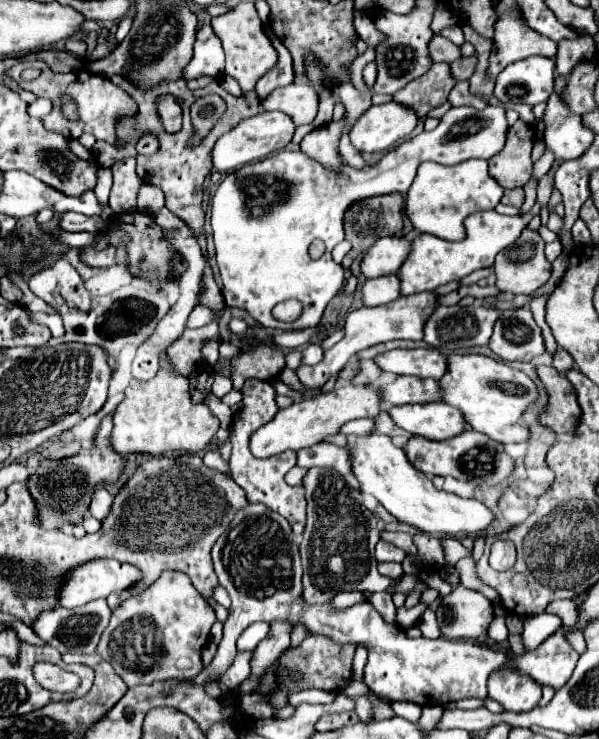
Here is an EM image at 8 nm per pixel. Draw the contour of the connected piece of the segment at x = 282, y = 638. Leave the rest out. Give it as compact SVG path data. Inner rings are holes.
M283 621L271 623L269 635L253 651L251 675L239 685L241 693L253 693L259 687L261 677L269 671L269 667L281 657L281 653L285 653L285 649L289 649L291 629L293 627L289 623L283 623Z

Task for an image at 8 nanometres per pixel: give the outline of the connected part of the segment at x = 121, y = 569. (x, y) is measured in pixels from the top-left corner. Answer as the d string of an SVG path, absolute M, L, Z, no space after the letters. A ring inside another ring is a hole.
M115 559L89 561L69 573L61 587L61 607L73 609L95 599L107 599L111 593L125 591L141 581L141 571L135 565Z

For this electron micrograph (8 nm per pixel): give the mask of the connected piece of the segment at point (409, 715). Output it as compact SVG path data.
M407 701L393 703L391 709L395 711L395 715L401 715L401 717L405 717L409 721L417 721L419 719L419 713L421 713L421 707L417 703L407 703Z

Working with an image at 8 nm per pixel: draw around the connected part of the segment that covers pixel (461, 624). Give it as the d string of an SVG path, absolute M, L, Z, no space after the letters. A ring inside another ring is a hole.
M457 585L449 595L441 597L437 621L441 635L447 639L481 639L493 619L493 605L481 593Z

